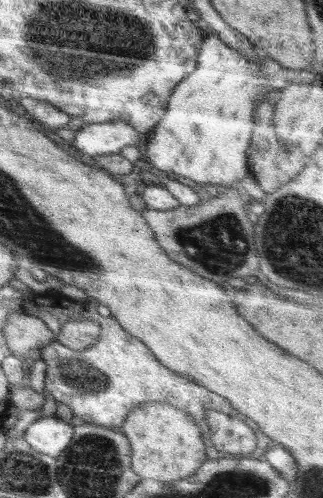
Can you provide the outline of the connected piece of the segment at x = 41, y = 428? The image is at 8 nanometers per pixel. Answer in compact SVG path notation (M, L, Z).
M57 416L39 417L26 429L24 441L32 449L56 458L69 447L73 429L73 424L66 423Z

